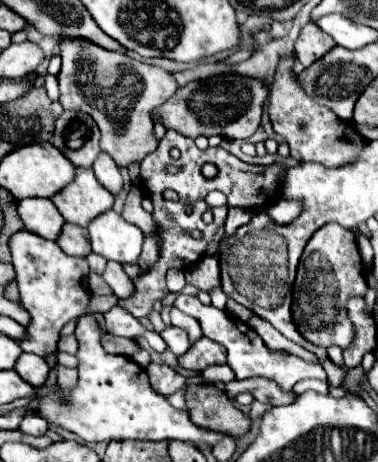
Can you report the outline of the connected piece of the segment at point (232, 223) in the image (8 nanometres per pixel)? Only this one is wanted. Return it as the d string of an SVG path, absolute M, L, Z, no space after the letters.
M239 207L229 208L227 218L225 220L225 238L220 242L220 245L224 244L229 236L235 234L238 227L247 224L251 220L251 213L247 209Z

